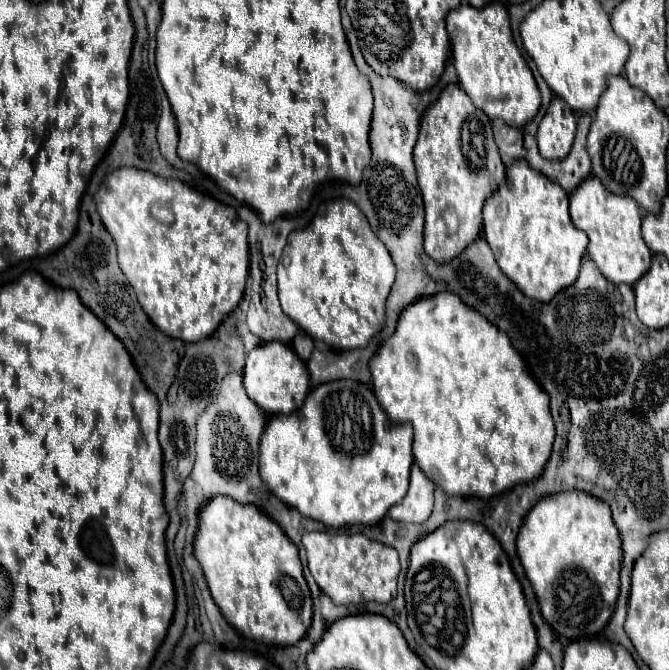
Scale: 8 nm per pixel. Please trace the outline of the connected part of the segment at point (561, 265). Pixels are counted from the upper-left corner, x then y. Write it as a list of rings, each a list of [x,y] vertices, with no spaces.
[[[515,160],[511,166],[507,166],[507,178],[505,182],[487,198],[483,206],[483,230],[485,240],[489,242],[495,260],[501,268],[501,272],[517,284],[517,288],[539,302],[549,302],[553,294],[557,294],[561,288],[567,288],[575,282],[581,266],[581,258],[587,248],[587,234],[579,232],[569,218],[569,198],[567,192],[549,178],[543,178],[537,170],[531,170],[527,162]]]

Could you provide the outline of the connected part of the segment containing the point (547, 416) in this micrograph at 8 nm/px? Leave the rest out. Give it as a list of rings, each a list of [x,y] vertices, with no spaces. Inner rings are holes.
[[[441,292],[441,294],[435,294],[431,298],[419,298],[419,300],[413,302],[413,306],[403,310],[393,336],[387,342],[383,342],[383,346],[379,348],[375,358],[369,362],[369,368],[371,368],[371,374],[373,374],[375,396],[379,398],[379,404],[383,406],[387,416],[397,424],[411,422],[413,428],[415,428],[415,440],[413,440],[413,458],[415,458],[415,462],[435,482],[435,486],[443,488],[449,496],[491,498],[495,494],[501,494],[501,492],[513,488],[515,484],[529,482],[529,480],[537,478],[541,474],[545,462],[549,460],[553,438],[555,438],[555,426],[553,426],[553,418],[551,418],[551,412],[549,412],[549,396],[533,380],[525,360],[511,346],[507,334],[499,332],[499,328],[495,328],[487,318],[483,318],[481,314],[477,314],[475,310],[465,306],[457,294]]]

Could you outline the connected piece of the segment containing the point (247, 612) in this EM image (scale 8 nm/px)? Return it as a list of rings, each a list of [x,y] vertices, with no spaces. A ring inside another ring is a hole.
[[[223,494],[207,500],[199,510],[199,526],[193,542],[193,554],[205,574],[215,604],[221,608],[225,620],[237,632],[257,642],[275,646],[293,646],[307,634],[313,616],[313,604],[301,572],[297,546],[257,506],[235,502],[233,498],[227,498]]]

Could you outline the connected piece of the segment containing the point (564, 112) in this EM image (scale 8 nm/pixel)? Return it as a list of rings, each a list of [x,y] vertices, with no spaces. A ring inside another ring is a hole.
[[[553,96],[547,114],[539,122],[537,144],[543,158],[559,160],[571,150],[575,138],[575,114],[563,102],[563,98]]]

